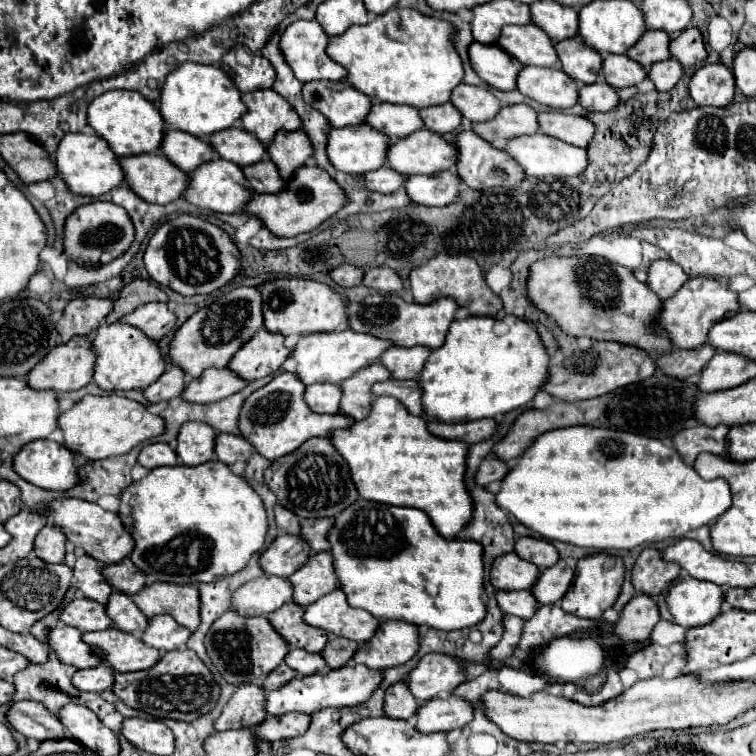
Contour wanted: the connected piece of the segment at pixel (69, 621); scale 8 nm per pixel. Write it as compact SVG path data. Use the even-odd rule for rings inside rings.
M75 598L69 602L59 614L59 620L67 626L79 628L81 632L105 630L111 626L111 618L107 616L105 606L89 598Z

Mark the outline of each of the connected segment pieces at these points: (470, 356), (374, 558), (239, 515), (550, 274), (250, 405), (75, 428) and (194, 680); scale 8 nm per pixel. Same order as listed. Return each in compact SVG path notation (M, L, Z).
M469 316L451 322L445 344L431 350L423 372L419 374L423 418L427 422L467 422L479 418L497 418L505 412L525 406L547 380L549 356L537 330L521 318Z
M359 498L359 500L355 500L355 504L351 504L351 508L345 508L335 518L335 522L327 534L327 540L331 544L331 556L333 556L333 566L335 566L339 588L347 596L347 604L351 608L363 608L363 610L371 612L377 620L403 620L403 622L409 622L415 626L429 626L429 628L437 628L437 630L471 628L485 618L485 602L481 598L481 594L483 594L483 546L475 544L473 540L459 540L459 538L447 540L447 538L439 536L431 524L431 520L417 508L397 508L397 506L367 502L367 500Z
M209 460L199 466L153 468L147 476L127 486L119 498L121 504L117 514L135 540L129 560L145 572L147 582L197 584L231 576L243 570L265 542L267 514L261 498L241 476L235 476L229 466L219 460Z
M597 256L545 258L529 268L529 302L545 312L569 336L589 336L593 340L613 340L665 354L673 350L667 336L653 332L653 316L659 314L661 300L639 282L633 272L619 264L609 264Z
M291 372L277 374L267 386L259 388L255 394L251 394L241 408L239 416L239 432L241 438L249 440L249 444L267 460L277 460L279 456L285 456L287 452L293 452L299 448L305 440L315 436L325 436L331 430L337 428L349 428L351 418L343 414L315 414L309 410L309 406L303 402L305 386L299 382L299 378Z
M119 394L85 396L73 408L59 414L59 428L63 430L63 446L67 450L85 456L87 460L105 460L131 452L137 444L163 432L163 418L153 416L135 400Z
M171 650L163 654L159 662L149 670L115 674L111 690L129 708L135 708L159 720L171 718L191 722L197 720L201 714L211 712L211 708L219 700L217 682L213 680L207 666L191 650Z

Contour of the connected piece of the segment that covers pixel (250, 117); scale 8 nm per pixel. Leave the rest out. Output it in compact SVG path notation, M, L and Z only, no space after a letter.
M271 88L243 94L243 102L249 108L249 112L241 118L243 128L255 134L263 144L269 144L281 128L299 130L303 126L295 108L291 108L291 104L287 104L287 100Z

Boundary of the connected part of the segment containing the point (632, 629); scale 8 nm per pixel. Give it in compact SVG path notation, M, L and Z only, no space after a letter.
M639 594L627 602L619 620L613 626L613 634L623 642L645 642L659 622L659 608L651 596Z

